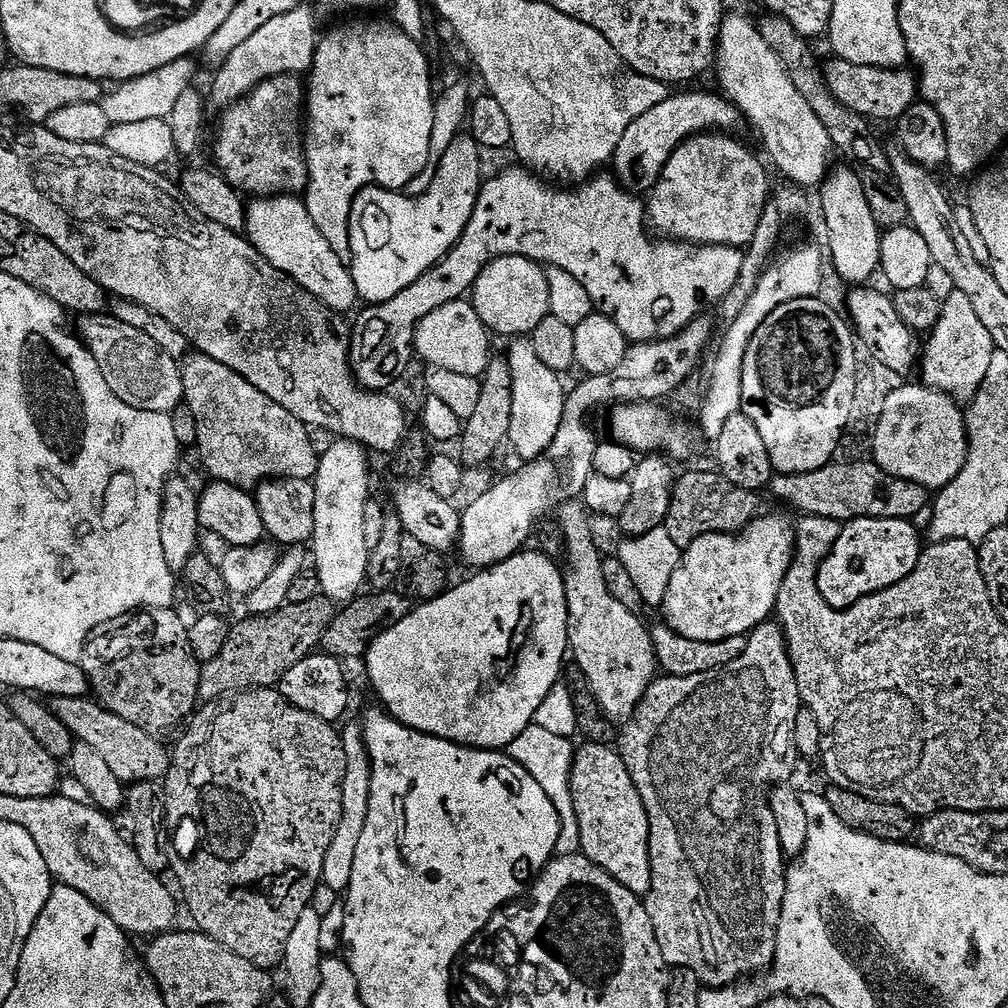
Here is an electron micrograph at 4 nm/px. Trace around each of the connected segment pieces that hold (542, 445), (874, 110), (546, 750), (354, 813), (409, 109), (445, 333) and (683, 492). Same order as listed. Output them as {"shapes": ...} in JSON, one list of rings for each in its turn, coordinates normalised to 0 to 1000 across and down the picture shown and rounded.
{"shapes":[[[[512,335],[502,348],[502,356],[506,359],[506,371],[510,371],[510,411],[506,415],[506,427],[503,439],[508,441],[511,451],[517,457],[532,456],[539,452],[546,438],[550,438],[550,431],[554,431],[554,423],[558,423],[558,407],[562,384],[557,370],[546,367],[534,355],[527,336]]],[[[825,58],[822,63],[818,63],[816,64],[816,68],[819,85],[823,87],[823,93],[827,93],[827,97],[831,97],[831,101],[835,101],[835,105],[847,109],[852,115],[859,116],[862,121],[870,121],[869,119],[888,121],[895,117],[895,113],[899,113],[899,109],[903,109],[905,103],[910,102],[911,75],[908,70],[902,69],[900,66],[872,67],[871,65],[851,65],[847,62]]],[[[528,718],[510,736],[506,736],[502,743],[502,748],[538,784],[542,787],[542,792],[550,796],[550,804],[554,804],[554,815],[556,816],[556,826],[554,827],[554,839],[552,840],[552,849],[570,849],[575,845],[575,824],[573,823],[573,808],[569,804],[569,792],[567,791],[567,751],[569,749],[569,738],[566,733],[557,729],[549,729],[541,725],[540,721]]],[[[356,717],[340,723],[341,747],[343,748],[343,772],[339,776],[339,804],[341,811],[333,824],[331,835],[323,843],[323,851],[319,859],[321,868],[319,876],[327,879],[335,887],[344,886],[347,879],[347,867],[351,867],[351,847],[355,843],[355,834],[359,832],[359,823],[365,807],[367,792],[367,772],[369,771],[369,756],[365,752],[365,743],[361,740],[361,728]]],[[[341,24],[330,32],[325,32],[316,37],[313,45],[313,57],[308,68],[308,74],[304,79],[304,146],[306,149],[306,185],[301,195],[302,203],[308,208],[308,216],[312,216],[312,224],[323,236],[327,248],[335,252],[335,256],[342,260],[348,259],[347,248],[347,216],[349,204],[353,193],[366,185],[400,188],[404,182],[415,176],[421,166],[427,152],[427,131],[431,120],[431,92],[429,93],[429,71],[425,68],[425,56],[420,52],[418,41],[407,38],[396,28],[385,24]]],[[[463,297],[442,300],[442,304],[435,304],[435,308],[423,312],[413,328],[412,352],[417,353],[429,365],[450,367],[450,371],[477,374],[486,356],[484,349],[484,325],[474,315],[470,304]]],[[[706,466],[706,468],[683,468],[679,473],[676,471],[670,477],[665,506],[661,510],[658,524],[663,527],[665,534],[669,534],[672,542],[678,546],[683,544],[685,538],[688,538],[693,532],[699,532],[705,528],[720,528],[723,530],[734,528],[745,516],[755,511],[754,495],[755,493],[751,489],[736,486],[736,482],[728,482],[728,478],[721,476],[712,466]]]]}

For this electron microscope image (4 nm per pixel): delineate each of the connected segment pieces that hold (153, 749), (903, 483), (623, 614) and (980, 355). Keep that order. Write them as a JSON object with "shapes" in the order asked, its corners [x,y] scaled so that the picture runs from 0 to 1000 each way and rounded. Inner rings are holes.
{"shapes":[[[[87,690],[67,692],[58,691],[50,698],[52,707],[63,717],[78,737],[93,740],[101,752],[124,779],[130,780],[145,775],[154,776],[162,773],[170,758],[168,743],[159,738],[159,734],[133,720],[133,716],[125,716],[125,712],[117,712],[108,702]]],[[[864,455],[846,460],[826,458],[800,470],[770,470],[764,488],[778,500],[791,504],[798,512],[811,512],[840,518],[851,514],[879,514],[908,517],[913,507],[923,500],[923,488],[911,478],[891,474],[875,466]]],[[[578,499],[557,500],[554,517],[561,530],[563,552],[563,563],[562,560],[559,569],[566,654],[571,654],[576,669],[583,674],[582,686],[595,697],[600,710],[608,716],[622,716],[653,667],[647,628],[644,620],[634,615],[636,612],[632,608],[621,605],[621,601],[605,589],[605,581],[601,581],[597,569],[600,553],[595,552],[594,542],[587,537],[588,517]]],[[[947,289],[940,298],[936,299],[936,304],[931,323],[920,330],[918,337],[921,338],[915,341],[915,352],[911,358],[912,376],[918,385],[931,387],[949,401],[959,403],[970,391],[974,379],[978,379],[978,370],[984,366],[990,350],[986,335],[982,335],[978,323],[974,323],[958,292]]]]}

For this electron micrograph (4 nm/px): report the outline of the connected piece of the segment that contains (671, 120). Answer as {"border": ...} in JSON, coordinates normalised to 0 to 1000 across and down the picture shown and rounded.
{"border":[[[687,89],[672,90],[675,91],[672,95],[671,92],[665,93],[661,97],[661,101],[653,101],[653,105],[649,105],[649,109],[641,109],[641,113],[637,113],[637,117],[629,117],[629,121],[625,121],[621,133],[617,133],[617,141],[613,141],[613,149],[608,153],[605,163],[606,166],[611,166],[610,178],[614,179],[615,185],[621,189],[628,192],[646,191],[661,161],[665,161],[669,149],[673,149],[673,145],[677,145],[680,139],[695,133],[722,133],[727,130],[726,126],[730,122],[735,122],[736,116],[733,107],[721,95],[717,93],[709,95],[706,91],[683,90]]]}

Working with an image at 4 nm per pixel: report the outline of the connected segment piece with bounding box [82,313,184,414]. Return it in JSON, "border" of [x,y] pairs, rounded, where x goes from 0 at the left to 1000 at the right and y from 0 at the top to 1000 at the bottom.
{"border":[[[99,311],[82,316],[83,338],[97,359],[105,381],[127,403],[146,409],[170,411],[183,396],[180,362],[169,351],[159,357],[151,341],[143,341],[143,330],[110,312]]]}

